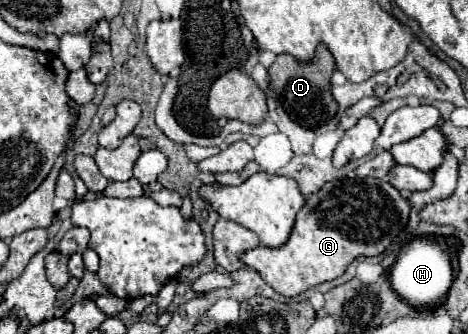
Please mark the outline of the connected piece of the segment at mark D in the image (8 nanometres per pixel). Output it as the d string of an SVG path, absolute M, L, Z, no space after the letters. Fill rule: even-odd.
M325 44L317 46L315 56L309 62L299 62L291 54L279 54L275 62L269 66L271 90L277 94L283 110L291 116L291 120L299 122L305 128L317 128L331 120L337 114L337 102L331 96L329 78L335 72L335 60Z

